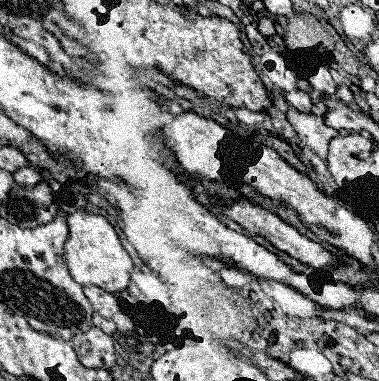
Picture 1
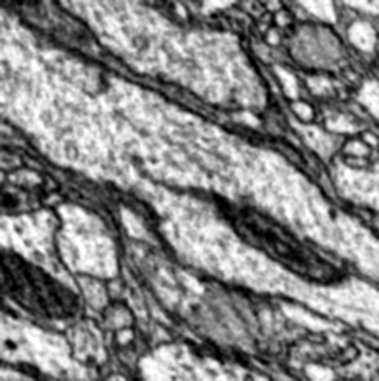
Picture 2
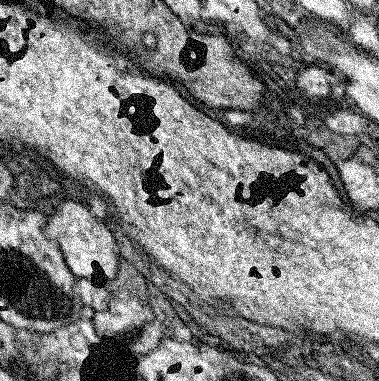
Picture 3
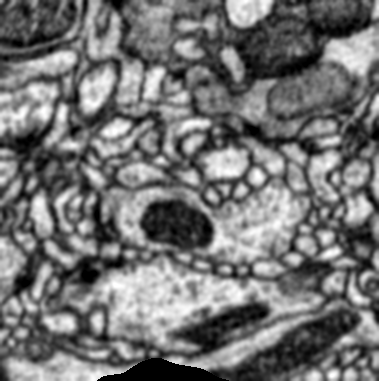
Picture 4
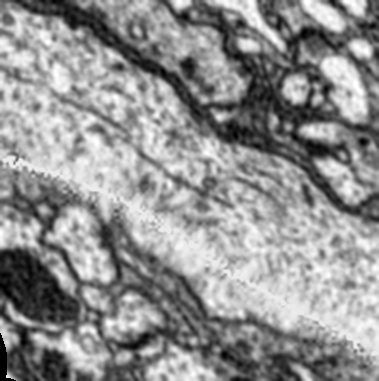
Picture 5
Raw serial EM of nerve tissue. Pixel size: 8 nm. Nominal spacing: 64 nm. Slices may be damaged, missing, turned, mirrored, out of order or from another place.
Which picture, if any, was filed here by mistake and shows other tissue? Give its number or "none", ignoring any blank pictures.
4

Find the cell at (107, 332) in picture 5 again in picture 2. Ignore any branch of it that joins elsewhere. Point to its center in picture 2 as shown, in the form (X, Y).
(119, 315)

